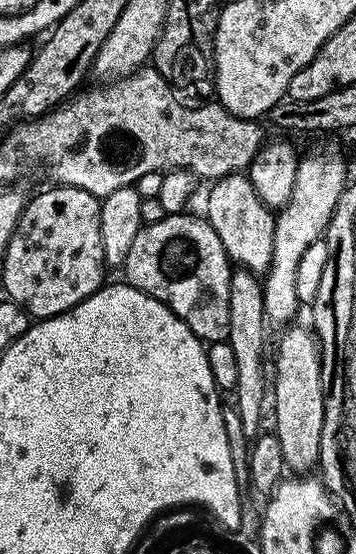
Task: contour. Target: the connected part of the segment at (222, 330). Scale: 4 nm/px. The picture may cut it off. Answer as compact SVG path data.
M189 212L170 213L161 222L146 224L133 238L128 257L123 263L124 281L131 288L139 289L186 319L196 337L204 343L226 340L229 328L229 286L233 266L221 245L221 238L202 215L191 216Z

